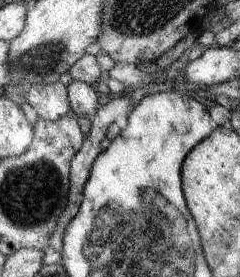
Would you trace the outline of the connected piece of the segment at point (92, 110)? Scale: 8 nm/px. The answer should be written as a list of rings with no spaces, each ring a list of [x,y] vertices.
[[[74,80],[67,86],[70,113],[76,117],[88,117],[90,120],[95,116],[97,109],[103,102],[96,86]]]

